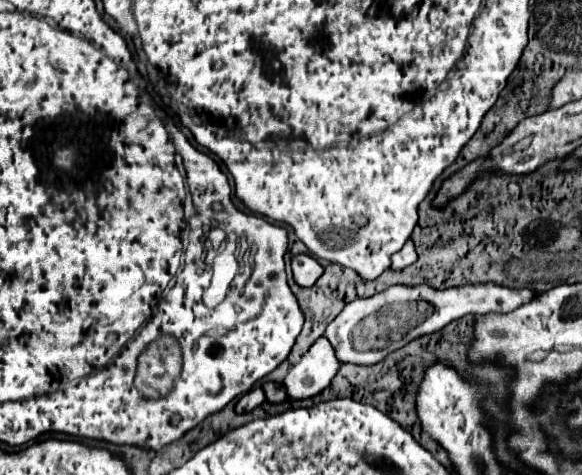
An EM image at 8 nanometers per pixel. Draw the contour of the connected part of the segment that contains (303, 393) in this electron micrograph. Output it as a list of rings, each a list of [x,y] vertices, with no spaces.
[[[320,337],[284,377],[282,385],[288,399],[300,401],[318,395],[330,385],[338,369],[340,363],[336,361],[336,355],[332,355],[332,345],[328,345],[326,337]]]

